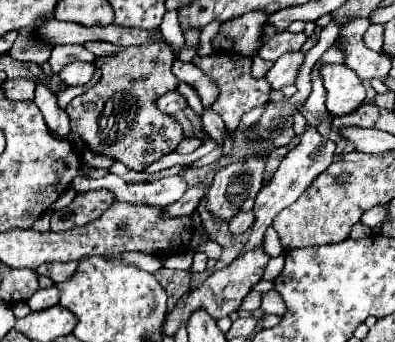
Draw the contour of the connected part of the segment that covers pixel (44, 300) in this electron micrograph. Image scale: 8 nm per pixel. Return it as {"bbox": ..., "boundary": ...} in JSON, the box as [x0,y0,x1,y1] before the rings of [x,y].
{"bbox":[27,286,59,312],"boundary":[[[51,286],[51,288],[47,288],[47,290],[37,290],[27,304],[29,304],[29,308],[31,308],[33,312],[39,312],[39,310],[45,310],[45,308],[55,306],[57,300],[59,300],[57,294],[59,294],[59,292],[57,292],[55,286]]]}

